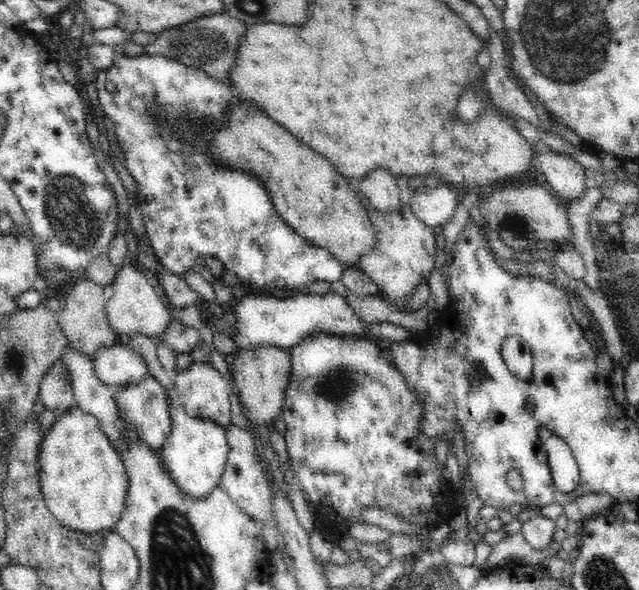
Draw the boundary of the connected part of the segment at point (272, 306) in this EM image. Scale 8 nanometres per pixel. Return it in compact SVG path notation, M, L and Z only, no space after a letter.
M334 292L326 294L302 294L287 298L272 296L246 296L234 307L236 314L235 331L232 341L239 349L254 346L294 347L317 333L346 334L346 336L366 336L364 319L351 309L350 303L342 295Z

